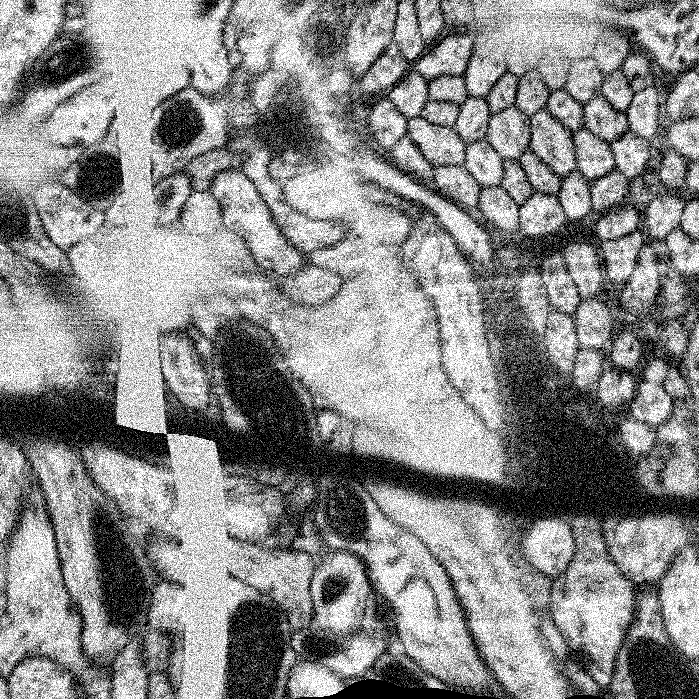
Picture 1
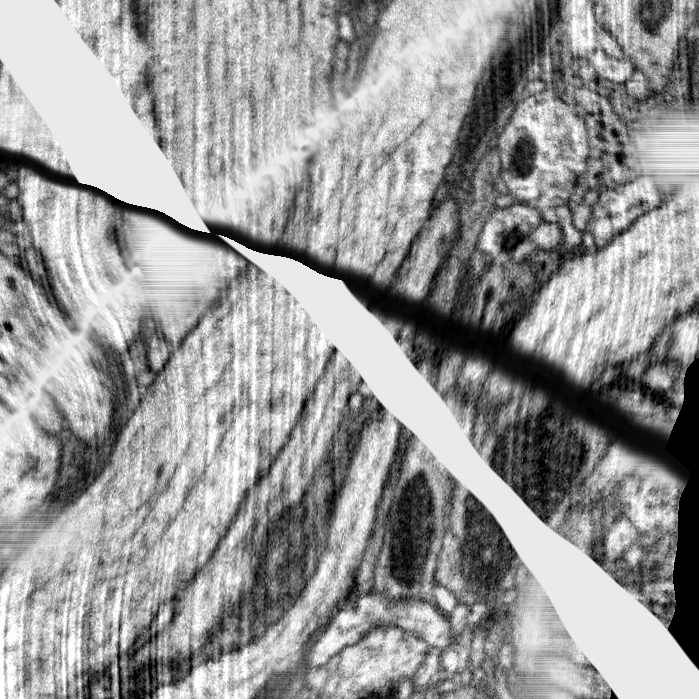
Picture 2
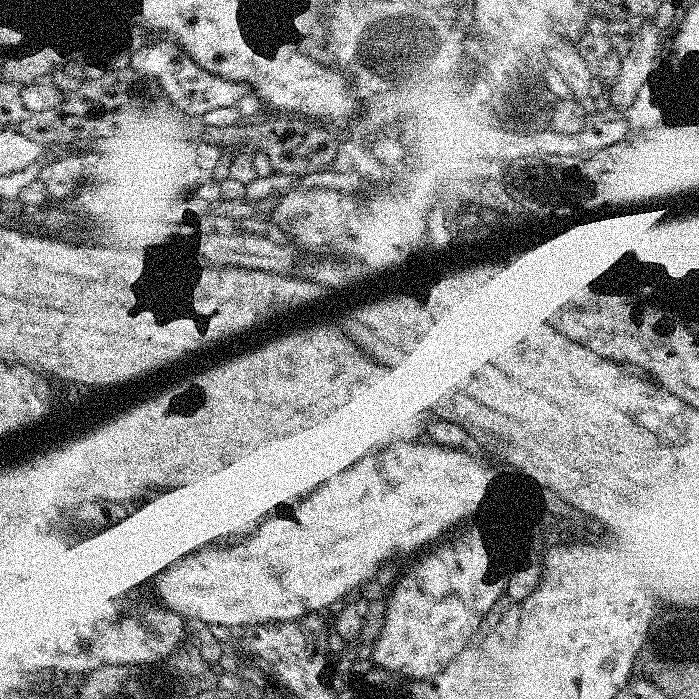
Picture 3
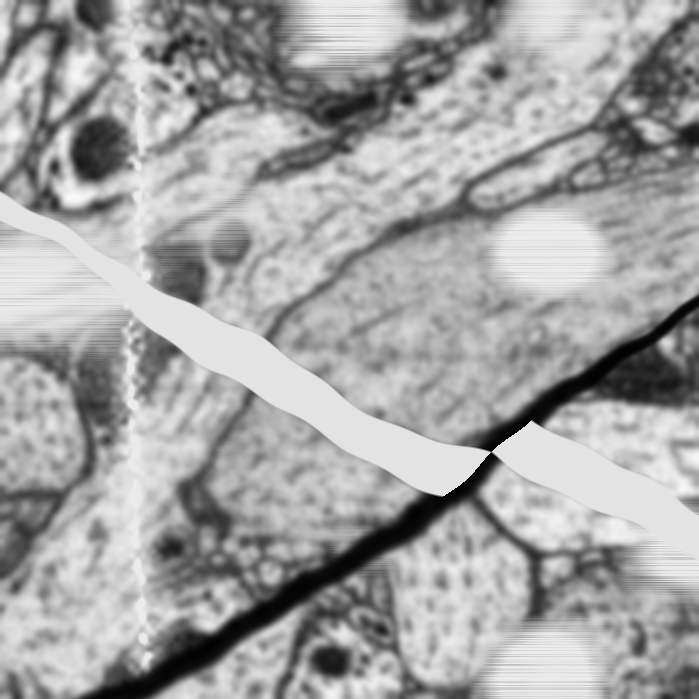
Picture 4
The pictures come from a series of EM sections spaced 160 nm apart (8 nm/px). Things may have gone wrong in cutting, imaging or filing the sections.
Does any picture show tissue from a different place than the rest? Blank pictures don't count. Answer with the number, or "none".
1

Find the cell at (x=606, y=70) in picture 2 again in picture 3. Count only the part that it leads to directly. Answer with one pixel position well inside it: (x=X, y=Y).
(x=6, y=106)

